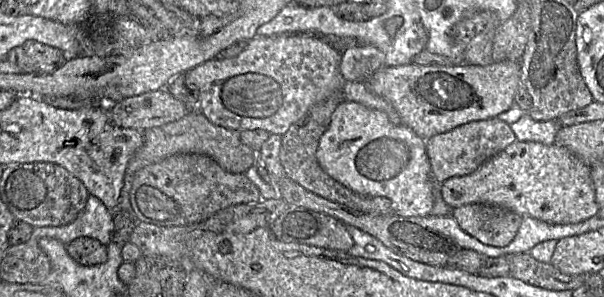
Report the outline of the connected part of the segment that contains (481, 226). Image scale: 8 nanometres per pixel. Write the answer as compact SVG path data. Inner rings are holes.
M483 203L453 208L451 215L468 234L495 247L507 246L522 221L522 216L512 210Z

